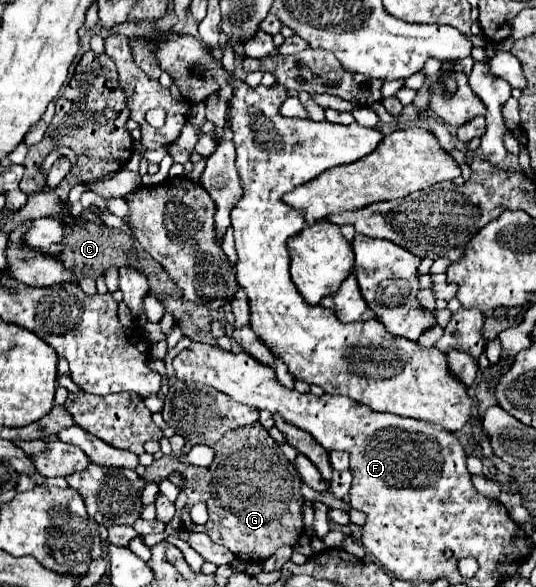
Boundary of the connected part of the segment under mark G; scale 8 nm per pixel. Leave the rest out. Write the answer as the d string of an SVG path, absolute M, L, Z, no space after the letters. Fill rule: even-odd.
M260 422L248 424L248 426L240 426L236 430L228 430L220 440L210 444L216 450L216 458L208 468L200 468L200 466L192 466L192 464L184 464L180 462L180 458L172 452L170 456L162 456L160 460L154 460L152 466L146 468L144 480L150 482L160 482L164 478L168 478L168 474L176 468L184 474L186 478L186 506L182 510L182 520L184 526L190 532L206 532L212 542L226 546L228 550L232 550L236 554L238 560L242 562L264 562L276 548L280 546L296 546L298 538L304 532L304 522L302 522L302 510L304 510L304 498L300 494L300 486L302 480L294 468L294 464L282 454L282 450L278 448L278 444L272 440L272 436L260 426ZM196 502L206 502L210 518L204 526L196 526L190 520L190 508Z

